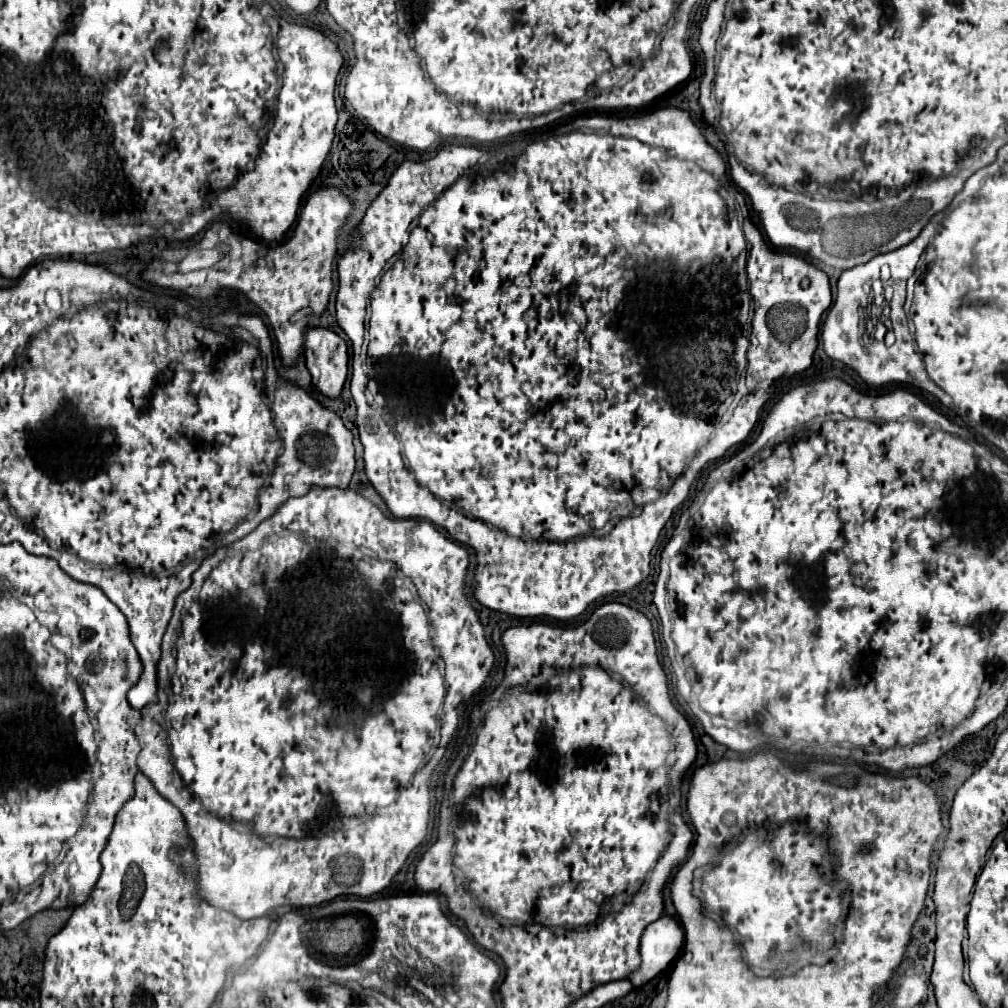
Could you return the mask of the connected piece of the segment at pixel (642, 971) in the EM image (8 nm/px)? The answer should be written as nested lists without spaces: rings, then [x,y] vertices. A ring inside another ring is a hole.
[[[661,916],[643,932],[641,968],[629,976],[633,986],[641,986],[669,966],[683,944],[683,928],[673,916]]]

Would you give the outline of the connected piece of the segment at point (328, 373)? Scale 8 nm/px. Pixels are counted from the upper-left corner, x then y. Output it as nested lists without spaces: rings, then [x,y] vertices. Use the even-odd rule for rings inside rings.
[[[309,328],[305,336],[307,368],[313,384],[329,398],[341,394],[347,378],[347,344],[327,328]]]

